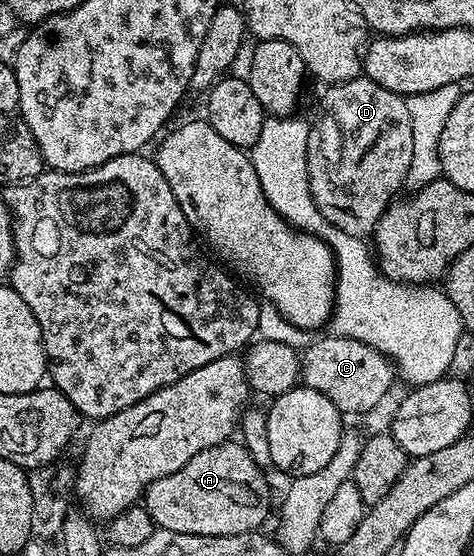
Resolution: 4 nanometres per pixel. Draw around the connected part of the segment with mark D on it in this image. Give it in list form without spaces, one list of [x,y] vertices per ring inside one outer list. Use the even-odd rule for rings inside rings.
[[[364,76],[346,82],[334,82],[326,85],[324,90],[317,119],[312,119],[307,136],[307,176],[311,184],[311,196],[321,215],[332,226],[347,232],[347,236],[365,240],[372,235],[385,209],[406,189],[407,168],[411,168],[413,155],[411,115],[407,112],[402,95]]]

